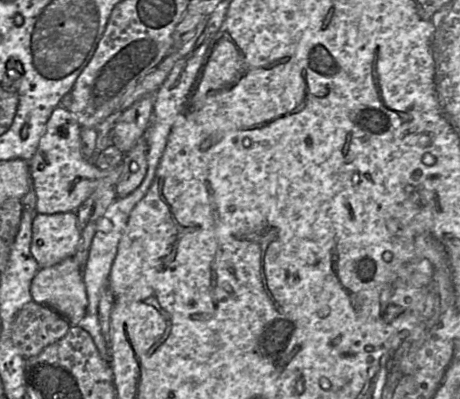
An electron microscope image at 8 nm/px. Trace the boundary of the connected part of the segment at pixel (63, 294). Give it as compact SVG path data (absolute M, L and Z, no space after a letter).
M74 257L40 268L32 279L30 292L32 301L52 308L71 326L78 325L86 313L88 302L82 270Z

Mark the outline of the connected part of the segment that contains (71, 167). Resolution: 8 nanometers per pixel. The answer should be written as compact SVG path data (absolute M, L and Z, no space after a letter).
M62 105L54 109L37 150L29 161L31 182L36 193L37 213L76 212L97 188L115 187L119 181L123 173L123 161L113 168L99 169L93 160L83 156L80 131L81 126L69 109Z

